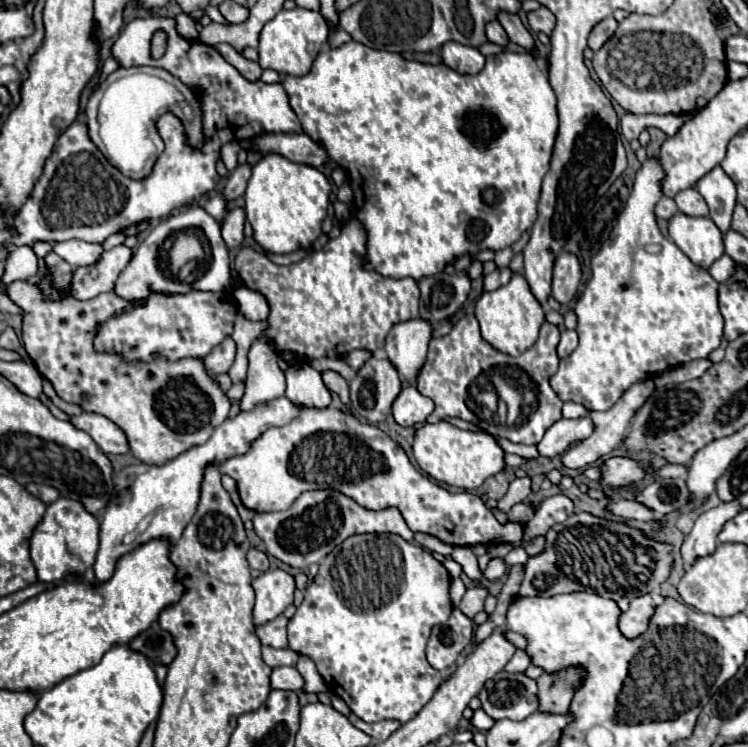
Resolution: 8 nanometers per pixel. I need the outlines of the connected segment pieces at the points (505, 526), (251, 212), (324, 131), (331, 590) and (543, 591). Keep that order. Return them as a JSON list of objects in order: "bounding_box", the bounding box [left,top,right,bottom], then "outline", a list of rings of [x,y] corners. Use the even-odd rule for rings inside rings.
[{"bounding_box":[220,407,532,549],"outline":[[[332,407],[322,411],[302,409],[288,425],[270,427],[246,455],[228,459],[220,473],[230,475],[238,483],[244,507],[258,513],[290,509],[304,491],[332,489],[370,511],[396,507],[412,531],[434,535],[454,547],[510,543],[526,549],[532,543],[524,541],[524,523],[500,523],[478,495],[468,491],[450,493],[438,487],[408,461],[402,447],[384,431]]]},{"bounding_box":[246,155,330,253],"outline":[[[266,155],[252,167],[246,189],[246,215],[254,229],[254,239],[268,253],[292,253],[310,247],[322,233],[322,221],[330,205],[330,181],[314,167],[294,163],[282,155]]]},{"bounding_box":[284,41,558,281],"outline":[[[350,41],[336,49],[324,49],[312,63],[312,69],[304,77],[284,77],[284,89],[290,97],[290,105],[302,123],[302,131],[310,135],[314,141],[320,141],[330,159],[336,161],[350,177],[350,187],[354,191],[354,213],[364,223],[368,233],[368,265],[384,277],[414,277],[416,281],[424,275],[434,275],[444,269],[446,263],[452,263],[460,255],[474,255],[480,249],[506,249],[520,239],[524,231],[534,225],[538,217],[536,205],[540,197],[540,185],[544,175],[550,169],[552,147],[558,133],[558,111],[556,111],[556,95],[550,87],[548,77],[544,77],[536,61],[530,53],[510,53],[504,51],[500,55],[486,57],[486,67],[478,75],[462,75],[452,71],[444,63],[426,65],[418,61],[406,61],[398,53],[370,49],[362,43]]]},{"bounding_box":[288,533,452,723],"outline":[[[380,533],[380,535],[352,535],[348,537],[344,543],[340,543],[338,547],[334,547],[334,551],[320,563],[320,571],[314,577],[316,583],[312,583],[310,587],[306,587],[304,591],[304,601],[302,605],[296,609],[294,617],[288,623],[288,643],[290,649],[296,651],[298,655],[306,655],[316,663],[318,673],[322,675],[326,687],[336,693],[338,697],[342,697],[346,701],[346,705],[352,709],[354,715],[358,715],[362,721],[366,723],[376,723],[382,719],[396,719],[400,723],[406,723],[410,719],[414,719],[418,715],[418,711],[432,699],[432,695],[436,693],[436,689],[442,683],[442,675],[440,671],[436,671],[434,667],[430,667],[430,663],[426,661],[426,641],[430,637],[430,631],[434,625],[444,623],[450,613],[452,613],[452,603],[450,603],[450,595],[448,595],[448,587],[450,587],[450,575],[448,571],[432,557],[432,553],[428,553],[426,549],[422,549],[416,543],[408,543],[404,541],[400,535],[390,535],[390,533]]]},{"bounding_box":[516,515,592,597],"outline":[[[572,515],[566,523],[554,525],[546,537],[546,551],[542,555],[530,557],[526,563],[526,575],[520,585],[520,591],[516,597],[552,597],[562,593],[574,593],[584,591],[584,585],[576,579],[568,577],[564,571],[564,561],[558,551],[558,535],[564,533],[568,527],[578,525],[592,525],[582,521],[582,515]]]}]

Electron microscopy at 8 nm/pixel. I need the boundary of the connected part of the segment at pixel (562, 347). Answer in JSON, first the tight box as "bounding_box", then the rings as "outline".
{"bounding_box":[556,331,578,359],"outline":[[[562,331],[560,333],[560,343],[558,343],[558,347],[556,347],[556,353],[558,353],[558,357],[562,359],[562,357],[566,357],[566,355],[570,355],[574,349],[576,349],[576,345],[578,345],[578,335],[576,335],[576,331]]]}

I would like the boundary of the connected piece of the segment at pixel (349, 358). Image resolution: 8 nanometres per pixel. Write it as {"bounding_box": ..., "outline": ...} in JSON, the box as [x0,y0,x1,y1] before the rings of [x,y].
{"bounding_box":[344,349,372,369],"outline":[[[358,349],[358,351],[350,351],[344,359],[346,359],[346,363],[348,363],[352,369],[358,369],[370,355],[372,355],[370,351],[360,351],[360,349]]]}

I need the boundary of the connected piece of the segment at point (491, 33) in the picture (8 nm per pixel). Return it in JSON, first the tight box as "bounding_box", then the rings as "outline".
{"bounding_box":[486,21,508,45],"outline":[[[490,21],[488,25],[486,25],[486,37],[488,37],[488,41],[492,41],[492,43],[498,43],[498,45],[508,45],[508,35],[506,35],[506,31],[502,29],[502,25],[498,23],[498,21]]]}

